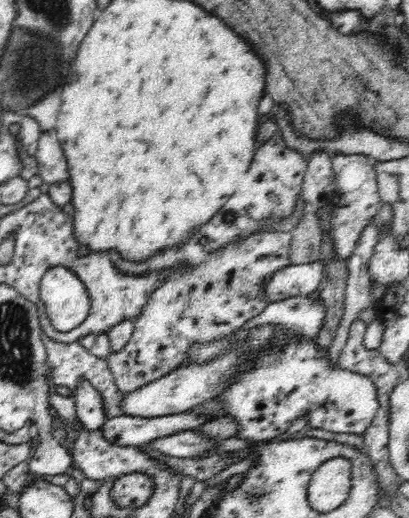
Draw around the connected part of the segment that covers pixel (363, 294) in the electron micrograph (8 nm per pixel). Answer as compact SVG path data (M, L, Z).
M372 220L361 233L359 241L355 246L355 251L347 263L348 274L344 287L344 314L341 315L339 325L334 331L331 345L327 349L331 362L336 364L337 355L348 336L348 329L356 322L355 314L364 307L377 307L379 299L369 298L369 273L370 259L374 253L377 243L378 231L376 230L375 220Z

